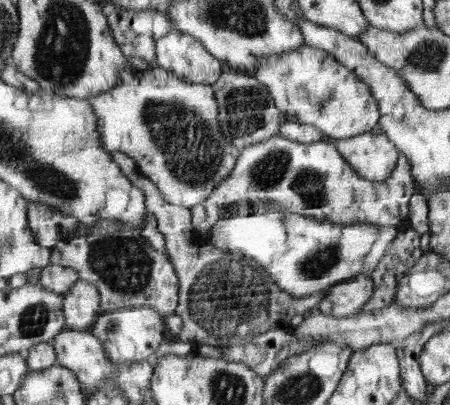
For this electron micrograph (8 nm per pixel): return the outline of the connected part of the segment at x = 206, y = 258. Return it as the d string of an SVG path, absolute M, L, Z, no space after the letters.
M122 152L112 154L130 181L145 193L148 212L156 218L157 228L165 237L167 255L177 270L181 285L176 314L184 321L182 333L178 335L182 341L196 346L229 346L234 350L271 329L290 329L302 315L312 307L319 307L319 303L325 300L328 290L306 298L285 293L258 261L215 248L212 244L202 244L197 240L197 233L196 239L193 239L193 214L190 209L166 200L162 190L145 176L133 157Z

